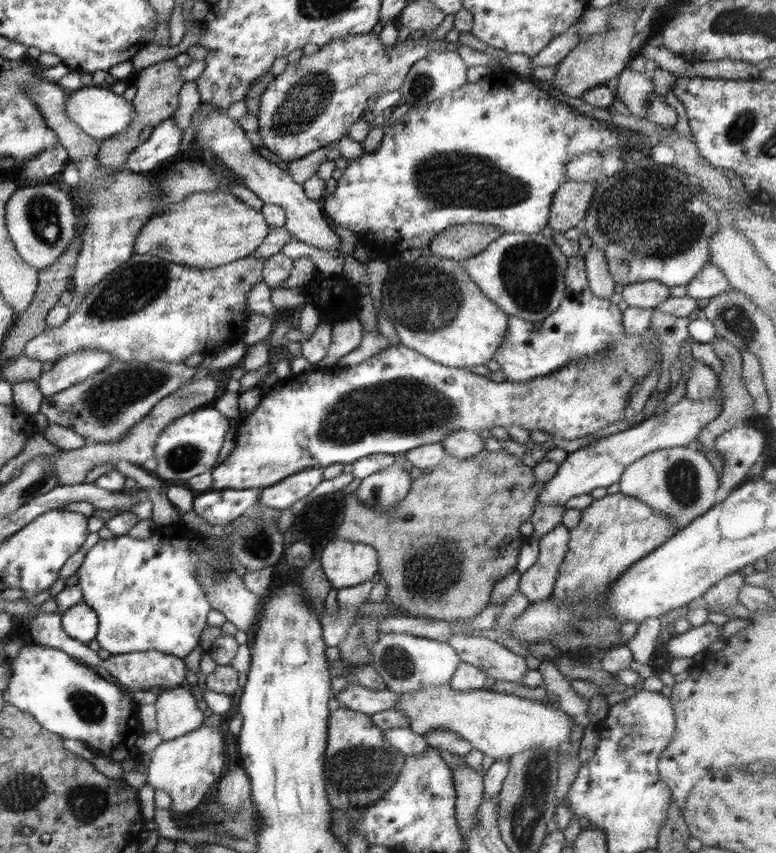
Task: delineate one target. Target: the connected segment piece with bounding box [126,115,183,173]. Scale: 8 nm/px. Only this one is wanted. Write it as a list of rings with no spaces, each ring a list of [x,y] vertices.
[[[172,115],[157,124],[150,136],[140,142],[139,146],[128,157],[128,170],[135,173],[148,173],[162,168],[172,156],[179,153],[183,130],[175,123]]]

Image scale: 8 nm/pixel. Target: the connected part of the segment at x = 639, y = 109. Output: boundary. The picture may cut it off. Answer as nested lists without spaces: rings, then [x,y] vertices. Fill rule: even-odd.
[[[626,67],[619,76],[612,78],[607,86],[617,100],[624,103],[632,115],[645,117],[648,98],[654,94],[654,84],[650,76]]]

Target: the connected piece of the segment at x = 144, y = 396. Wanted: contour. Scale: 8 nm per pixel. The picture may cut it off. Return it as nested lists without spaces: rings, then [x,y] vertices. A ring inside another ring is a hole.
[[[116,360],[112,366],[86,380],[44,397],[39,412],[52,424],[75,430],[88,442],[115,443],[150,413],[153,406],[190,381],[199,369],[200,366],[188,367],[184,361],[152,360],[144,364],[135,360]]]

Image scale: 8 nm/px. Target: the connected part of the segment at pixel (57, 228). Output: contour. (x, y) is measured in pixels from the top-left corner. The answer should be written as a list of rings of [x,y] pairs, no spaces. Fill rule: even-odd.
[[[50,182],[37,184],[28,183],[28,186],[26,187],[17,188],[15,190],[15,193],[7,200],[5,206],[5,223],[8,234],[10,235],[10,238],[12,239],[12,242],[14,243],[16,250],[19,252],[19,255],[30,266],[36,267],[38,270],[46,268],[47,266],[50,266],[68,248],[68,245],[71,243],[71,240],[74,238],[74,235],[76,234],[76,225],[79,220],[79,217],[76,216],[76,214],[74,214],[74,210],[76,210],[76,208],[74,208],[74,202],[72,202],[72,199],[70,198],[70,196],[68,196],[68,193],[54,186],[54,184]]]

